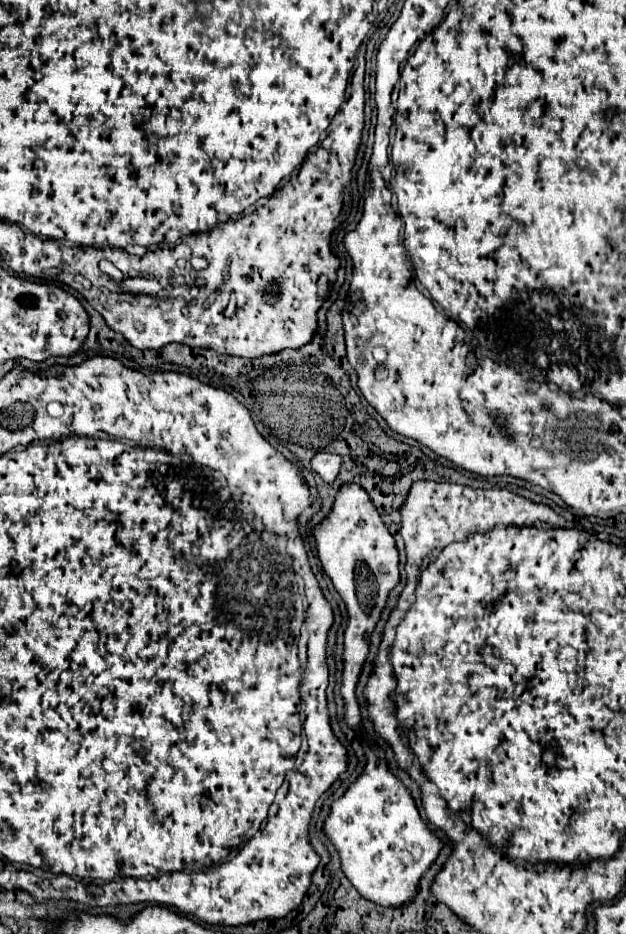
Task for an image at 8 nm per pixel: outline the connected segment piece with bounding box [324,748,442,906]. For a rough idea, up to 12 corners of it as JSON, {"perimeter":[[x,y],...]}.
{"perimeter":[[366,750],[324,832],[366,900],[402,906],[442,842]]}

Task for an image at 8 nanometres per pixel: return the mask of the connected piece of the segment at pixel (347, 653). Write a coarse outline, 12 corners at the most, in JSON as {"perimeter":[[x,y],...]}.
{"perimeter":[[342,484],[314,526],[348,610],[344,722],[370,634],[398,584],[398,550],[368,492]]}

